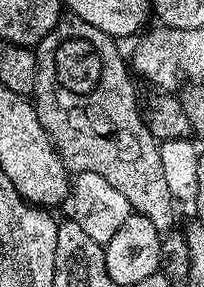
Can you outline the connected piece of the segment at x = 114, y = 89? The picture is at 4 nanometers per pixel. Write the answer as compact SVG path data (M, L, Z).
M75 16L61 17L60 23L34 47L36 75L34 76L34 105L42 128L60 153L65 168L73 175L94 172L102 176L112 187L118 188L126 200L130 200L135 213L146 216L154 228L161 232L173 229L176 214L172 211L174 200L170 188L166 188L166 176L162 173L160 142L146 128L141 103L136 102L136 86L129 63L120 55L117 39L106 32L86 24Z

